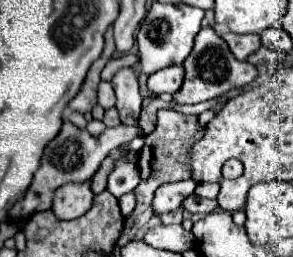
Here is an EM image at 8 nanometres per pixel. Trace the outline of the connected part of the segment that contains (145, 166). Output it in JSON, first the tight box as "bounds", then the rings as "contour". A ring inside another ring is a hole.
{"bounds":[121,110,205,236],"contour":[[[157,110],[157,126],[151,134],[145,136],[145,144],[139,152],[139,186],[135,188],[135,198],[137,198],[137,206],[135,210],[125,218],[125,226],[121,230],[121,236],[123,234],[129,234],[131,228],[135,226],[135,220],[137,216],[149,208],[151,200],[153,200],[153,194],[155,190],[161,186],[161,184],[177,182],[181,180],[187,180],[191,178],[191,172],[189,172],[189,152],[193,148],[195,142],[199,142],[205,134],[205,128],[199,126],[199,120],[197,116],[185,116],[181,112],[175,112],[175,110]]]}

